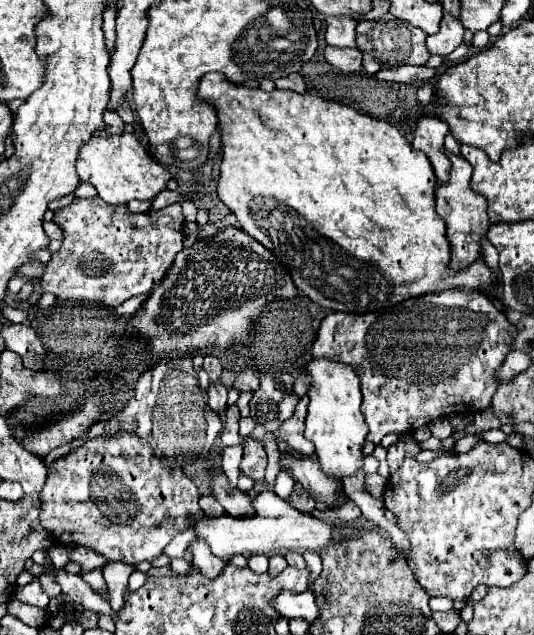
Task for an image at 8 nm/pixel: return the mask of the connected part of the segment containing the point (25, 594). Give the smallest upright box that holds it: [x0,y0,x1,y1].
[16,580,48,608]

